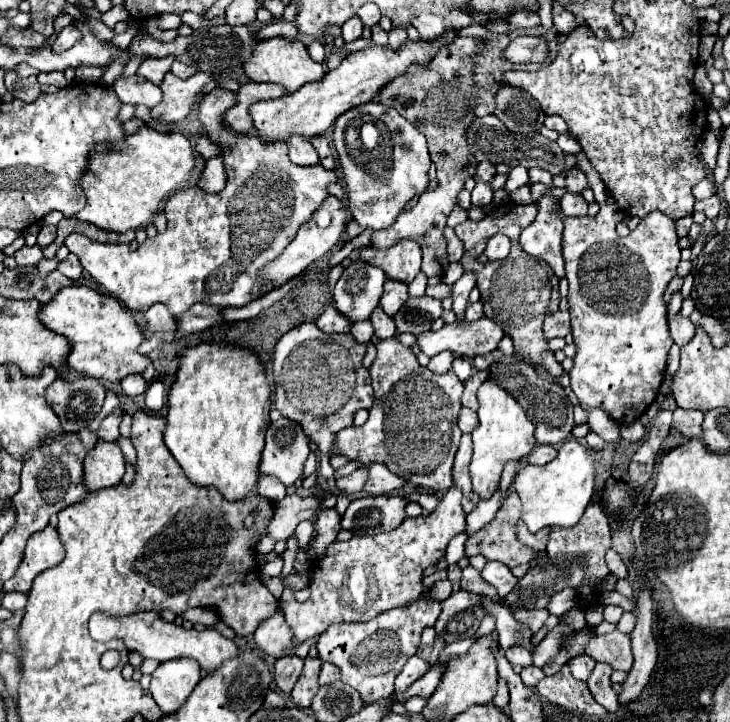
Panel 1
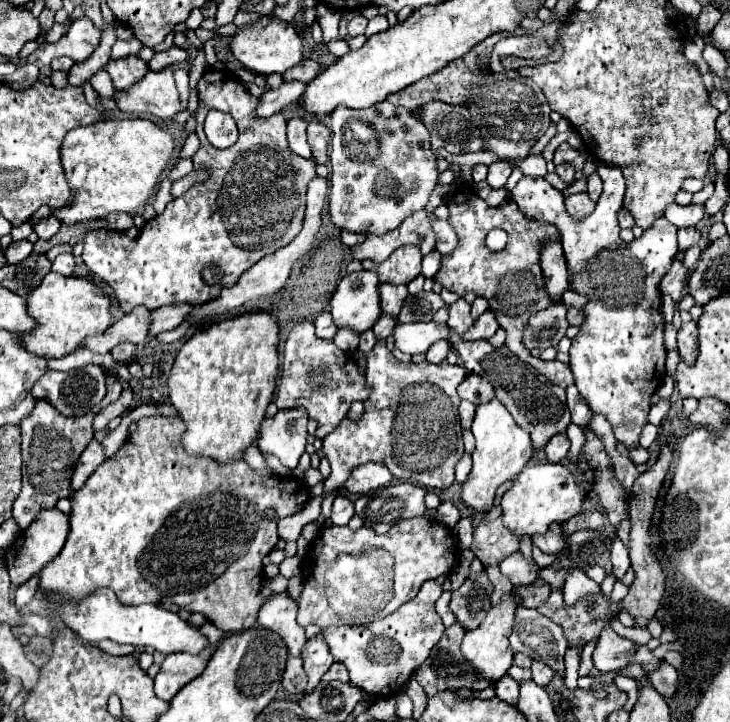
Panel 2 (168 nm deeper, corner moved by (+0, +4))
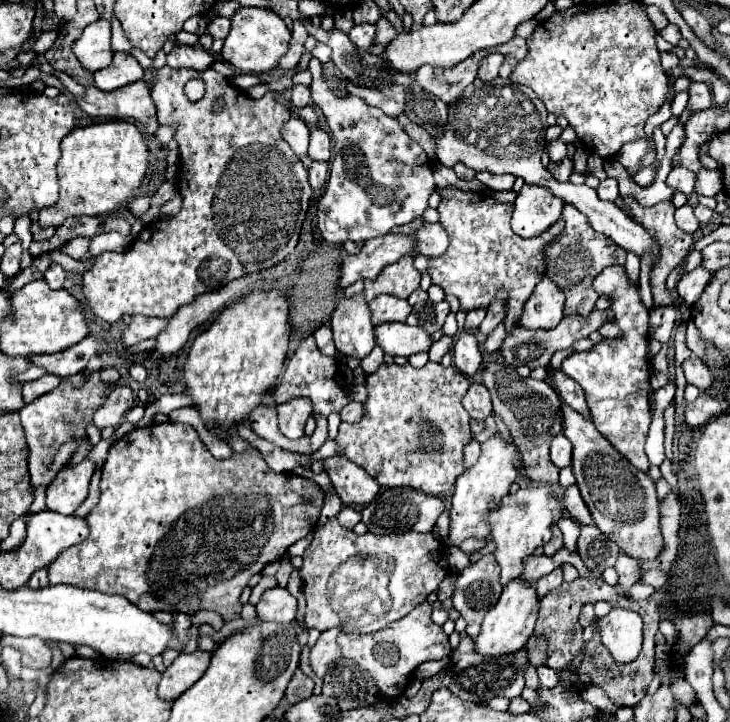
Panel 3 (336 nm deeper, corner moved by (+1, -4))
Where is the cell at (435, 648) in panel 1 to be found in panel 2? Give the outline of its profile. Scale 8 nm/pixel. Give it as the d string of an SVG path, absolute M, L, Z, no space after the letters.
M458 622L446 628L444 636L432 648L426 662L414 672L414 678L428 696L434 696L444 690L456 690L456 688L482 690L488 686L484 680L480 682L480 678L472 674L472 668L462 658L460 652L462 636L464 628Z

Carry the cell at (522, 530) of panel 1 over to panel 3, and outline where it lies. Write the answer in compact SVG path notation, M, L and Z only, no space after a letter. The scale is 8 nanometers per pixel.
M553 524L553 526L551 526L551 530L553 530L553 538L543 546L547 556L553 556L559 548L563 548L563 536L561 536L561 530L557 528L557 524Z

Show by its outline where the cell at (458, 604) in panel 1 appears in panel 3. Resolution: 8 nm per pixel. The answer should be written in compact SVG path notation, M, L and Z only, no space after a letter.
M485 554L477 562L463 568L455 582L455 592L451 596L453 606L461 612L467 622L467 634L471 638L479 636L481 622L491 610L493 602L501 596L499 566L493 554Z

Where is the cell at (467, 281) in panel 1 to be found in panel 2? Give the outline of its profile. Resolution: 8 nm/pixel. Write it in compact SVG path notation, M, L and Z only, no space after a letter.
M458 298L448 310L450 310L448 326L452 330L456 330L458 334L464 334L472 326L472 322L474 322L474 318L470 316L470 304L464 298Z

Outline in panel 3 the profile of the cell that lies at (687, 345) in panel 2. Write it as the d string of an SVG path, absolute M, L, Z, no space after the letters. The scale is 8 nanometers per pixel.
M691 356L689 360L685 360L683 370L685 370L685 378L687 378L689 384L697 386L699 390L709 390L711 388L711 384L713 384L711 372L697 356Z

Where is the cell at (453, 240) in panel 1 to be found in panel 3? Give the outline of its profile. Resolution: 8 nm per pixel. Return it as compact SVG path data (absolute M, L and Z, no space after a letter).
M425 224L413 234L415 238L419 238L419 254L423 256L429 256L429 258L443 256L449 246L449 238L441 224Z

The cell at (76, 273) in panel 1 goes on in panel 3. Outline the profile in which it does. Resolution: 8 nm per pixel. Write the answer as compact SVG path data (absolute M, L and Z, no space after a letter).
M51 264L49 270L45 272L45 280L51 290L59 290L63 288L63 282L65 282L65 270L59 264Z

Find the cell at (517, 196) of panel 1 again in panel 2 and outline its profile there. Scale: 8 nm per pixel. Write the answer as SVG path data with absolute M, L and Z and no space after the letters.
M598 164L596 174L604 180L604 190L594 212L582 220L566 212L562 192L542 178L522 176L510 196L528 218L548 222L560 232L568 270L572 272L570 290L588 298L582 308L584 322L570 348L574 384L592 412L608 418L618 442L634 448L640 430L648 422L650 396L666 376L666 322L660 312L662 294L658 286L678 252L676 226L660 216L640 238L624 242L618 236L620 228L616 222L616 214L622 208L624 176L616 166L604 164Z

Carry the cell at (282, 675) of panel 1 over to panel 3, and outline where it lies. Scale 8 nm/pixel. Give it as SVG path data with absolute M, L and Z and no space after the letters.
M297 670L293 680L287 686L287 692L285 692L287 702L289 704L297 704L297 702L309 698L311 694L313 694L313 680L307 674L303 674L301 670Z

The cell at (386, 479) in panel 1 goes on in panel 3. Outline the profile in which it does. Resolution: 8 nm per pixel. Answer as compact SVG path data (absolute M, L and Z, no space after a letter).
M327 458L325 472L329 474L335 492L345 506L369 504L379 492L379 484L375 482L375 478L371 478L363 468L355 466L347 458Z

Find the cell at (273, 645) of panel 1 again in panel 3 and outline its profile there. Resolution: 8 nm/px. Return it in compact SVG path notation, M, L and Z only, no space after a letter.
M281 586L269 588L263 592L257 608L257 616L261 620L277 620L277 622L293 622L297 612L297 600Z

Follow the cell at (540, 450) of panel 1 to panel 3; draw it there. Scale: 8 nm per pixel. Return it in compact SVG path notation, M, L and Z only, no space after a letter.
M559 434L559 436L553 438L553 444L551 444L551 460L559 468L565 468L565 466L571 464L571 442L563 434Z

